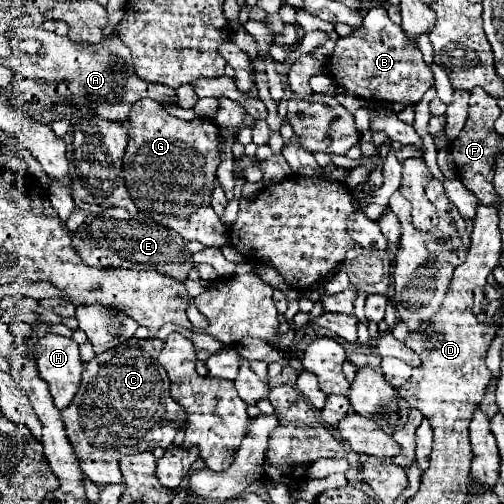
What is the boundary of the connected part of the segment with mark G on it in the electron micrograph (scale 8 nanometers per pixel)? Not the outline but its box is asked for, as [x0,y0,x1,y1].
[123,99,229,247]

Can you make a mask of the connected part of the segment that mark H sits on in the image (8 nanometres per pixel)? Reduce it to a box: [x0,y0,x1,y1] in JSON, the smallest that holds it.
[33,333,83,407]

